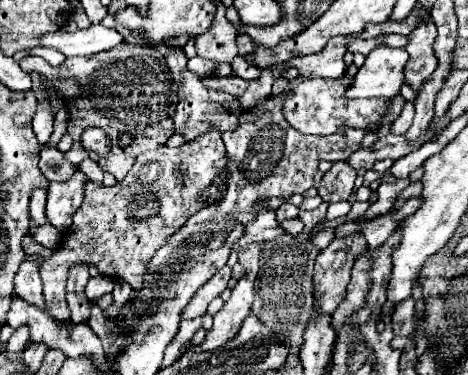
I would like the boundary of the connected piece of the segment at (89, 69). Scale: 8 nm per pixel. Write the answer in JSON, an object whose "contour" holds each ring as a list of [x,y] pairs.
{"contour":[[[128,42],[128,44],[120,44],[112,50],[100,52],[100,54],[92,54],[92,56],[84,56],[84,58],[66,58],[64,64],[58,68],[50,66],[44,58],[28,56],[20,62],[20,66],[26,72],[38,72],[40,76],[44,74],[52,86],[54,86],[54,80],[66,80],[66,78],[74,78],[78,82],[78,86],[80,86],[78,96],[64,96],[62,92],[56,92],[56,96],[66,106],[68,134],[74,140],[74,145],[64,153],[64,156],[75,166],[89,157],[89,152],[80,145],[80,134],[88,126],[102,128],[108,136],[114,136],[114,140],[118,140],[122,132],[132,136],[132,142],[128,146],[121,148],[118,144],[120,156],[110,154],[108,160],[99,162],[102,170],[108,170],[118,182],[132,168],[134,160],[140,152],[164,146],[168,142],[168,138],[174,134],[172,118],[174,118],[176,102],[178,102],[176,84],[172,80],[172,74],[168,70],[158,46],[140,46],[140,44]]]}

